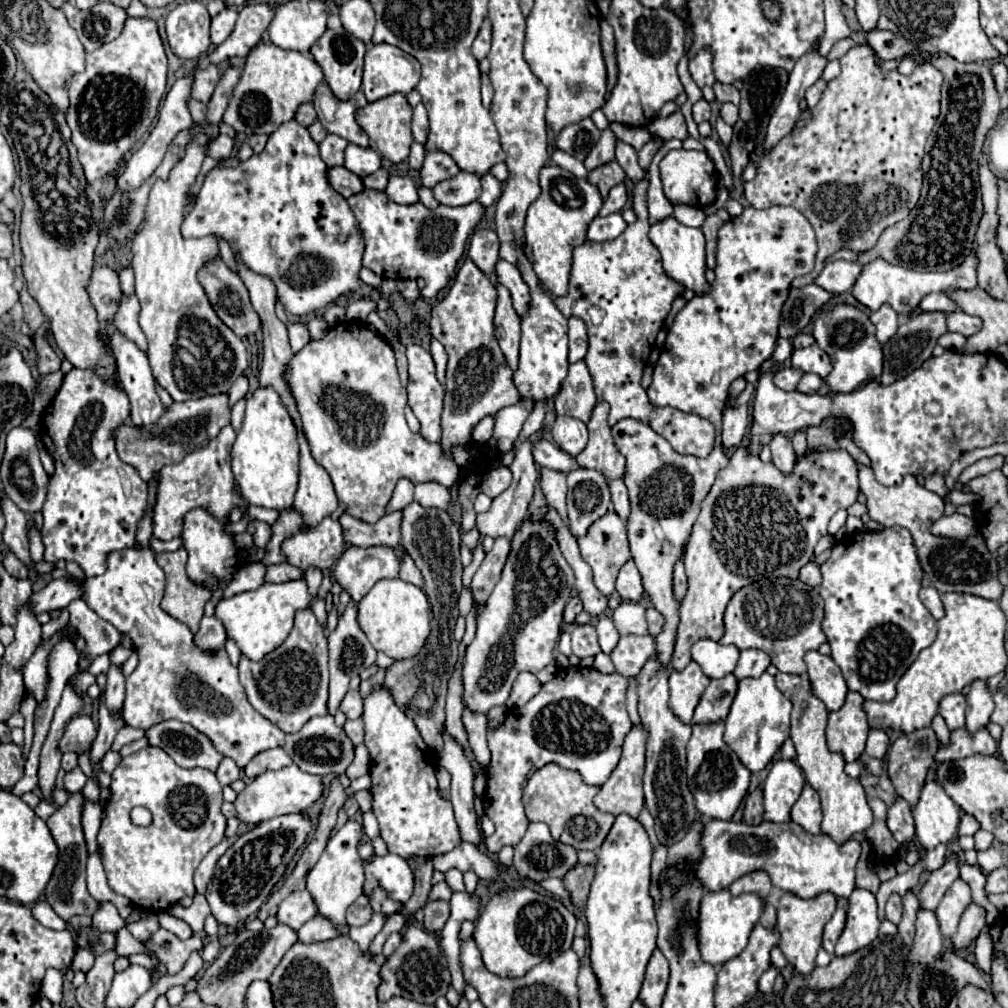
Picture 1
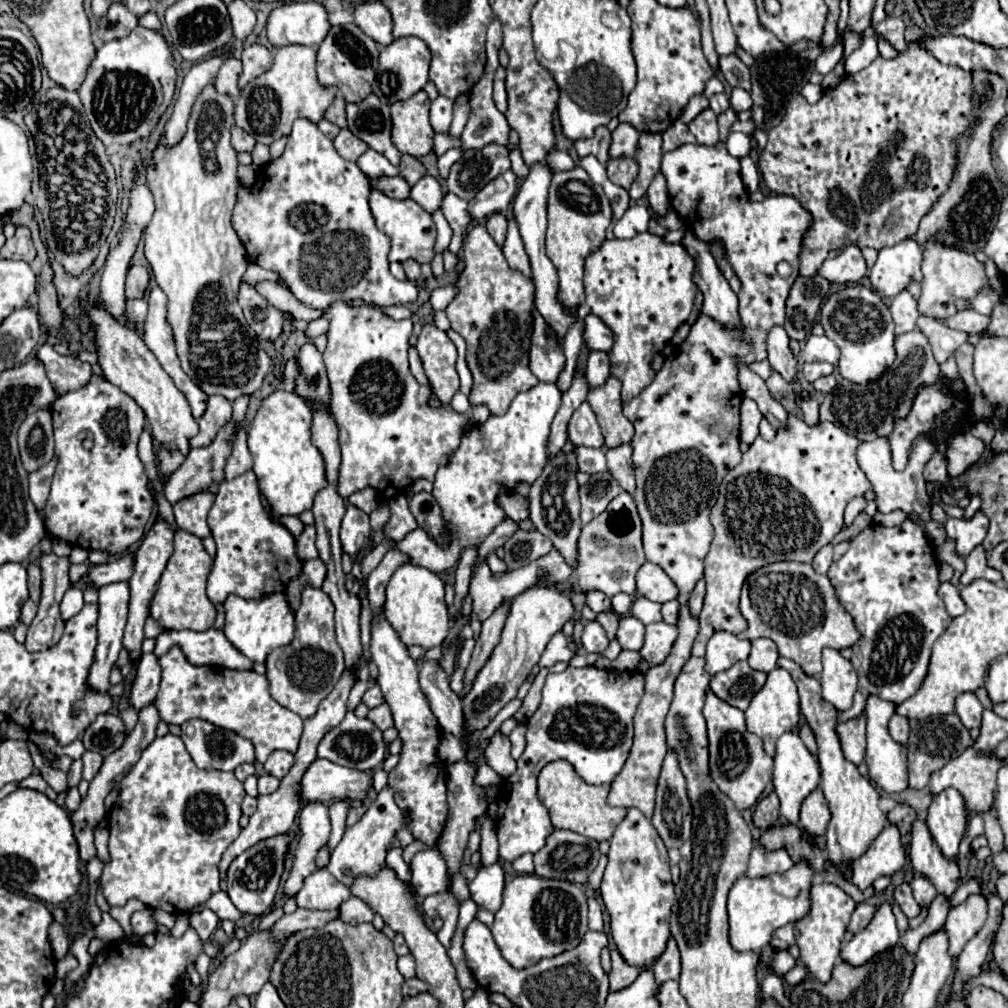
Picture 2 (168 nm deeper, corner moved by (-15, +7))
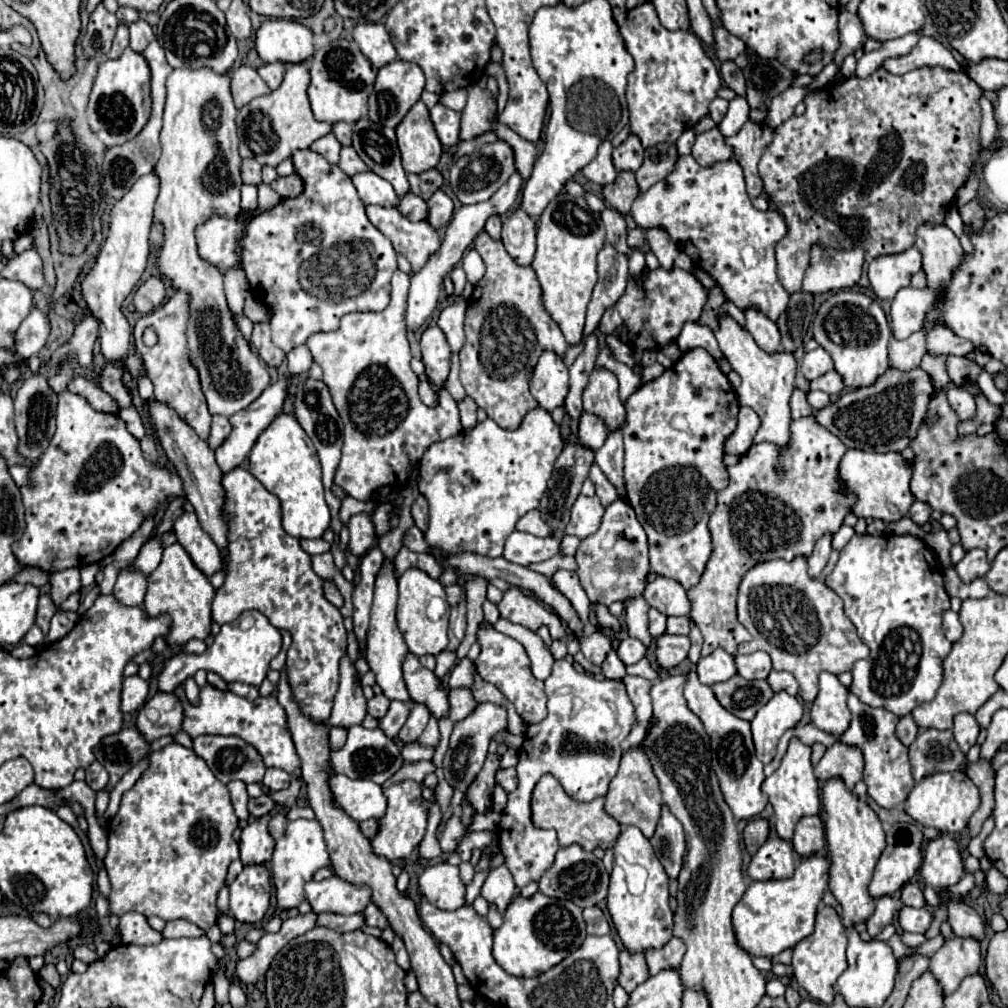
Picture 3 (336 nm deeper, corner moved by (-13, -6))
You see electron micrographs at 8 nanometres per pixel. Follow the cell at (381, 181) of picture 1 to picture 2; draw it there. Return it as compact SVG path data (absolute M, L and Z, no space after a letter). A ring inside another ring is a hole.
M403 154L403 156L401 156L399 176L401 176L401 178L405 178L409 186L413 186L413 184L423 176L423 174L425 174L425 166L423 166L417 158L407 156L407 154Z

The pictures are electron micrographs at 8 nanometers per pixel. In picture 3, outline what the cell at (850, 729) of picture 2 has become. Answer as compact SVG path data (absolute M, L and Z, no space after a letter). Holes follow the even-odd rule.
M835 743L827 749L825 757L815 765L815 775L819 781L841 779L849 791L863 777L863 757L859 749L853 749L845 743Z

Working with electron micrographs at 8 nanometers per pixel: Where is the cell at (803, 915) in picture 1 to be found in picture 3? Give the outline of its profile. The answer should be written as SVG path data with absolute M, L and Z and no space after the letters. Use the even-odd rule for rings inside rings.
M823 905L817 913L813 935L801 939L793 947L793 963L791 963L793 975L797 979L797 985L803 987L811 995L811 999L825 1003L825 1005L833 1003L835 981L847 969L845 949L847 949L847 931L841 923L841 917L837 915L837 911L833 907Z

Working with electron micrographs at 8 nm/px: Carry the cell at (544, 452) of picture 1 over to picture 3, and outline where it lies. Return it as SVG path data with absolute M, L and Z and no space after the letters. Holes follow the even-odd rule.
M595 463L591 465L589 479L591 479L593 485L597 487L597 497L601 499L601 503L603 503L605 507L611 505L615 499L619 499L619 493L617 493L617 489L613 487L613 483L605 477L605 473L603 473Z

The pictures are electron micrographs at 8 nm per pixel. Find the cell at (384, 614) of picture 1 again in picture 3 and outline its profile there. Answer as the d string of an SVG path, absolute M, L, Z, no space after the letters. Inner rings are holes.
M407 569L401 577L399 577L399 605L397 605L397 623L399 623L399 631L405 637L405 643L409 647L409 651L417 657L421 655L439 655L449 639L447 639L447 623L449 623L449 615L445 613L439 621L431 621L427 619L427 605L433 597L445 597L445 589L437 579L431 579L425 571L421 569Z

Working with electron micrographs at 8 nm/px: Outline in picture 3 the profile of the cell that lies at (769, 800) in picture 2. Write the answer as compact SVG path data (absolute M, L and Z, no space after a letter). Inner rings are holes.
M751 819L743 831L743 843L751 855L757 853L757 849L767 841L769 835L769 823L765 819Z

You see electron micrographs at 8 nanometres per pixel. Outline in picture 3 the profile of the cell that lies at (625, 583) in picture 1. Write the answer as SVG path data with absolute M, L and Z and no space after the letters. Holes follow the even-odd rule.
M657 577L653 583L645 587L643 595L651 607L659 609L665 615L689 615L691 611L691 601L687 597L687 591L675 579Z

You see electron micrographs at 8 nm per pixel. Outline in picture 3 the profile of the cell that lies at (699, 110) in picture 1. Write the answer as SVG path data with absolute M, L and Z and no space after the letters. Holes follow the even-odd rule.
M715 97L715 99L711 101L711 105L709 105L709 115L711 115L711 119L713 119L715 123L721 123L721 119L723 119L725 113L727 113L727 107L729 107L729 103L727 103L725 99Z

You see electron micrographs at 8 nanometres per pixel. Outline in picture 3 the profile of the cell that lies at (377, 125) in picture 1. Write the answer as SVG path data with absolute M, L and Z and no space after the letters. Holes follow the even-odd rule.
M417 101L397 125L397 143L407 173L423 173L439 163L443 145L423 101Z

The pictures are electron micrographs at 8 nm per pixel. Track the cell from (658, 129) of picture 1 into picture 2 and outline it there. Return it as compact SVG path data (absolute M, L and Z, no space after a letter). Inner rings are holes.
M711 108L703 110L699 116L695 116L689 122L689 132L697 138L697 144L713 146L719 142L719 132L717 132L717 116L711 112Z

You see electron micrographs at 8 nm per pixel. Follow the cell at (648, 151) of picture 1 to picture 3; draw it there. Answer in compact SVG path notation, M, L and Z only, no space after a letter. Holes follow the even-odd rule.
M687 129L679 139L677 139L677 151L681 153L681 155L689 155L691 153L691 147L693 147L693 141L695 141L695 137L697 137L697 133L695 133L695 129Z

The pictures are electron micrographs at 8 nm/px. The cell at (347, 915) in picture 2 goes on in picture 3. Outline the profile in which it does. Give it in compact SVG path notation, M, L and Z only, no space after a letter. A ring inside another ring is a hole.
M369 905L369 907L363 911L363 915L365 915L365 921L367 921L369 927L379 927L379 929L389 927L387 917L381 913L381 909L379 909L377 905Z

